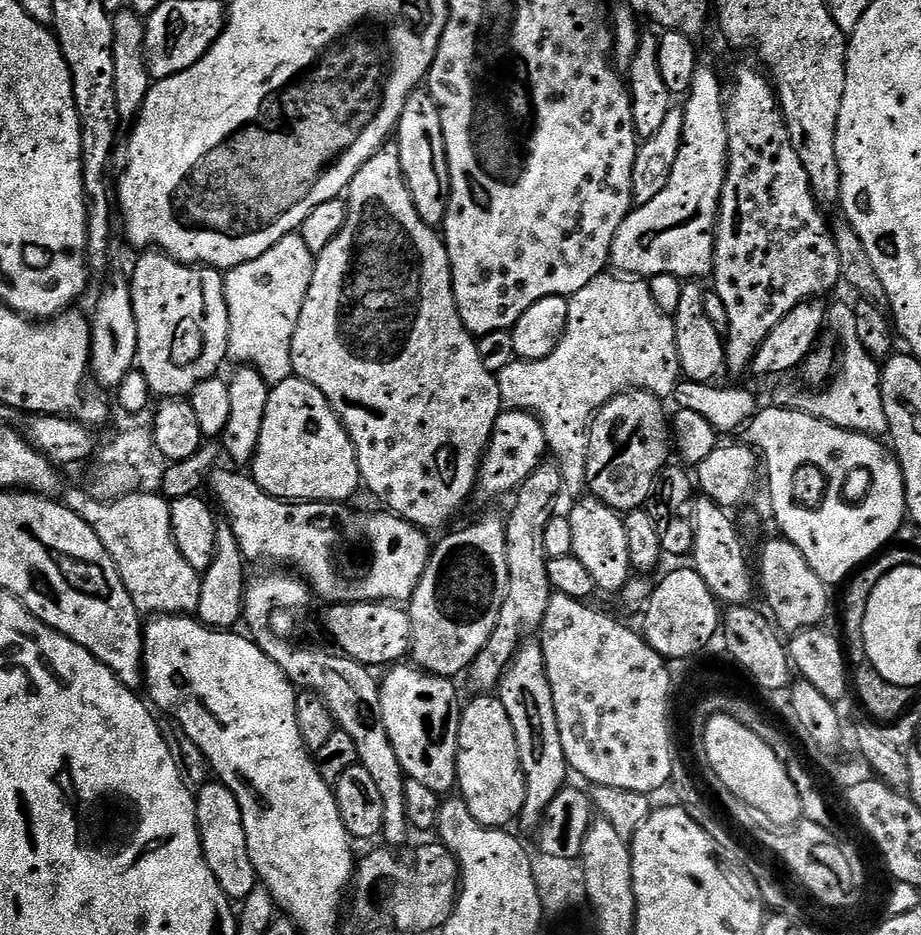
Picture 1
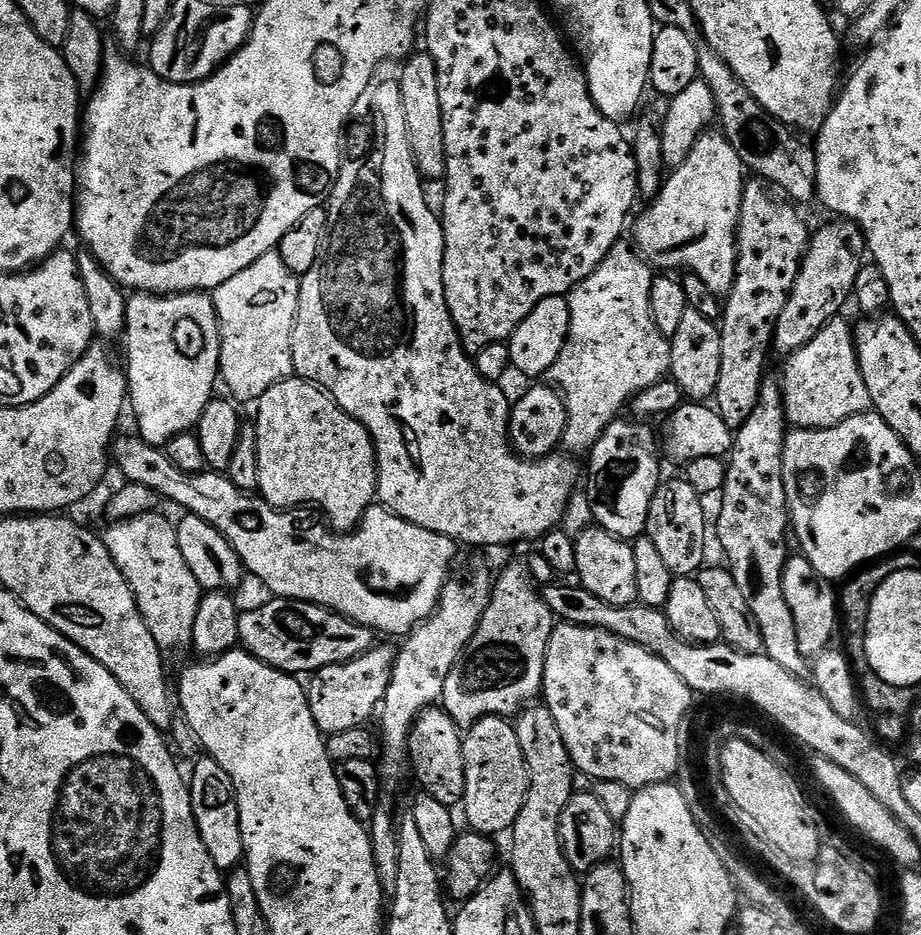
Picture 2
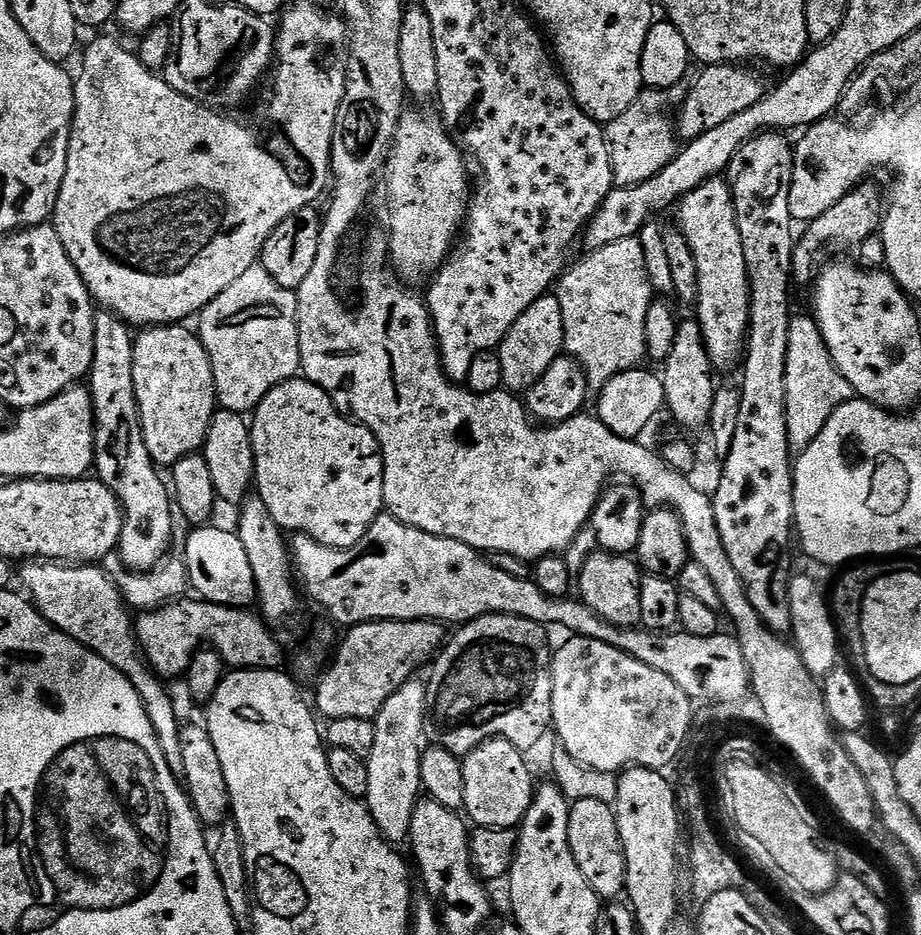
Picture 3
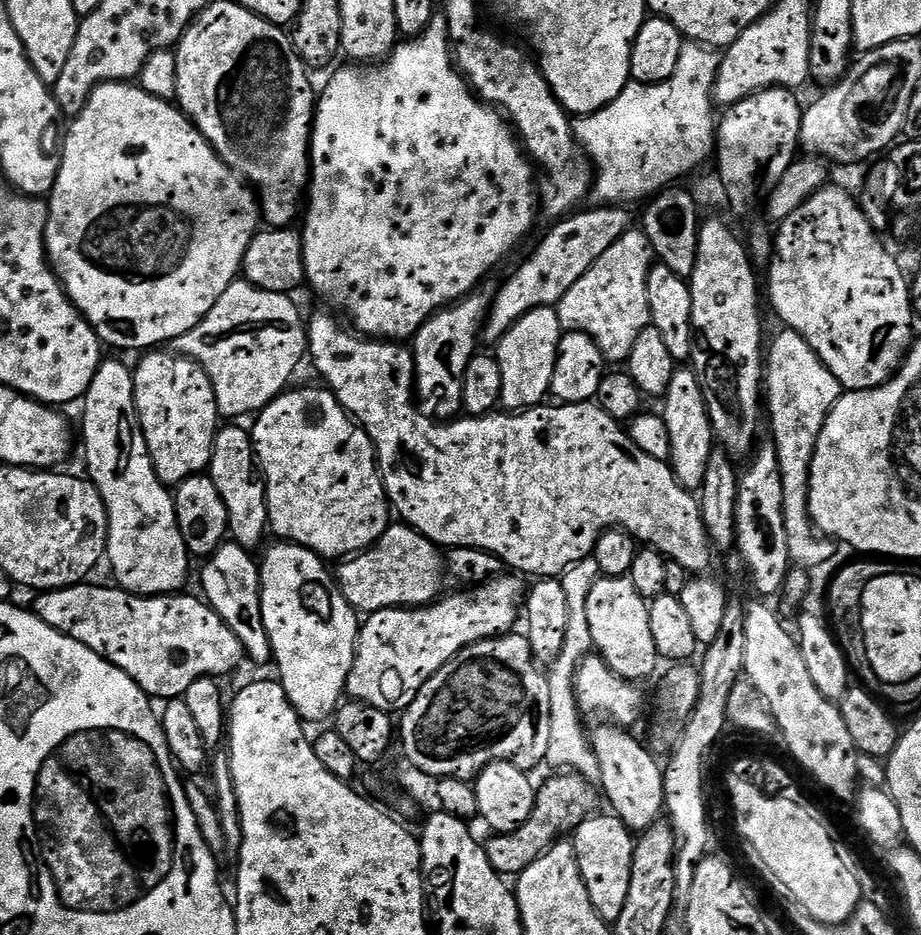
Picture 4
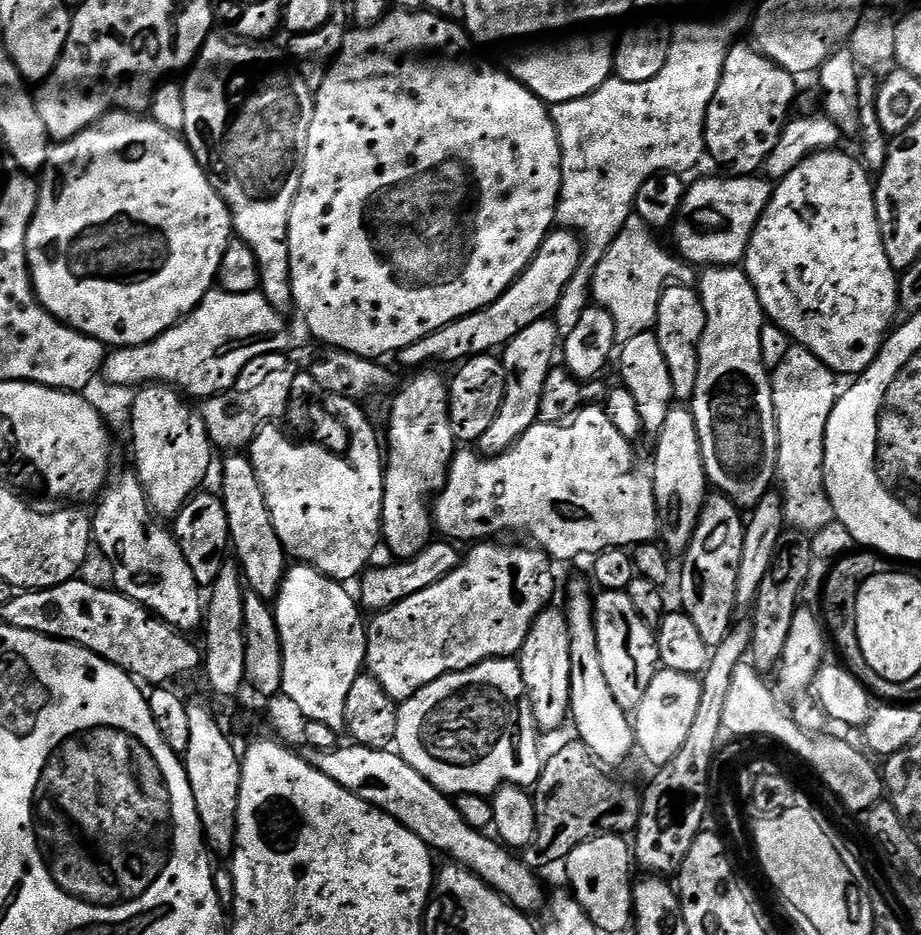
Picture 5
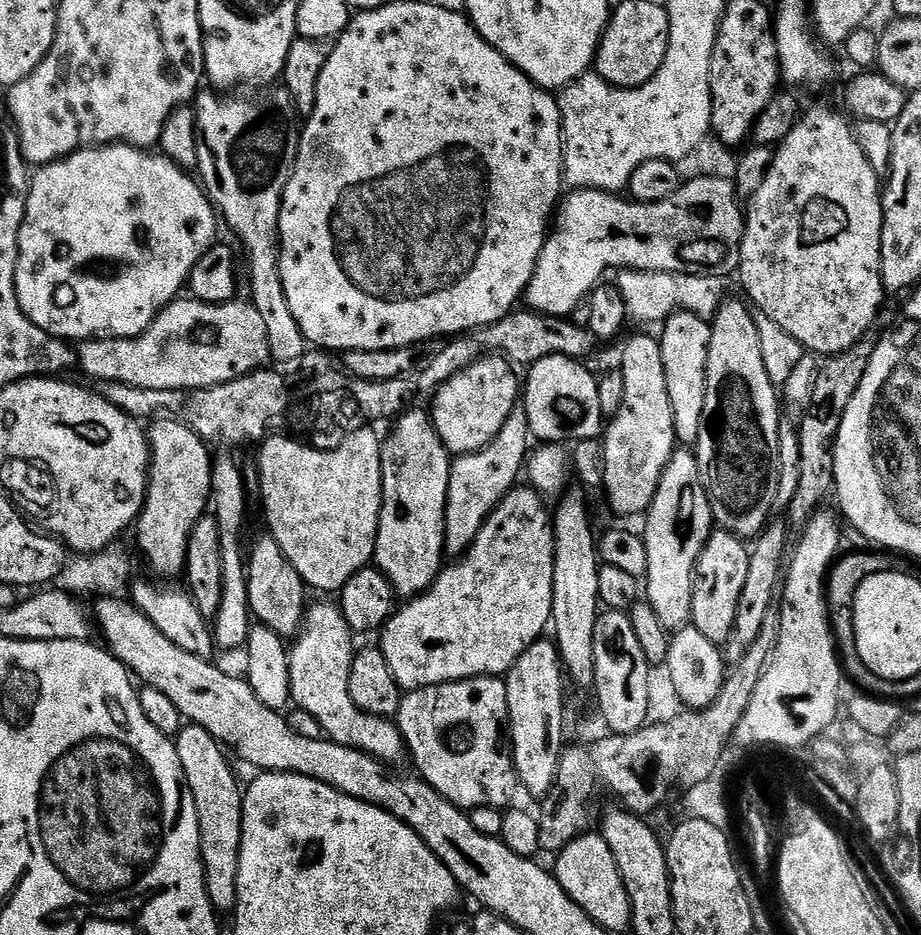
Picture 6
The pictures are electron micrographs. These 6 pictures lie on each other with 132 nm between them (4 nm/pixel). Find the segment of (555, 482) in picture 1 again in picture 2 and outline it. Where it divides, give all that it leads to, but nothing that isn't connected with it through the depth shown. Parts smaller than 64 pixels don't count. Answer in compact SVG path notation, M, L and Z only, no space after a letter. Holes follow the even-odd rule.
M527 563L506 565L495 577L492 601L490 606L486 606L486 614L482 614L482 622L478 622L474 638L470 638L470 642L464 647L464 655L456 663L454 670L450 670L450 678L446 678L442 697L444 711L464 730L487 716L512 718L523 712L541 695L546 650L553 627L554 617L550 606L529 576Z

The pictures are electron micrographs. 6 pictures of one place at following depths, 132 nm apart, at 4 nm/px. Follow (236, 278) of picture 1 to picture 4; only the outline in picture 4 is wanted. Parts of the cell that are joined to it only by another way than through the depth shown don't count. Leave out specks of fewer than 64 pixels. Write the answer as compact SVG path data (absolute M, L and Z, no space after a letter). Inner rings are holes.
M237 278L232 281L226 294L218 298L210 314L206 314L206 318L202 318L202 322L198 322L194 330L182 334L174 341L175 351L182 356L189 356L202 366L202 370L206 370L214 386L216 409L220 411L221 417L251 417L258 414L275 396L279 396L289 387L288 379L295 374L296 367L303 360L305 363L308 351L306 320L305 317L300 317L300 312L292 299L291 295L262 290L243 278Z

